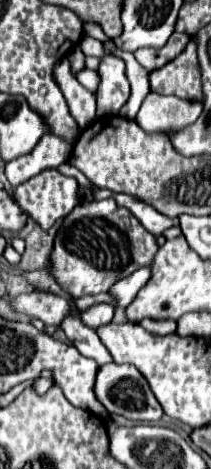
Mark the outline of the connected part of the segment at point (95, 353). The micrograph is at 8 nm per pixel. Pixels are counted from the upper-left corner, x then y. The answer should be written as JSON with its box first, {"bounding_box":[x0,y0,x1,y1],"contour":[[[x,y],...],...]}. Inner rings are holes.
{"bounding_box":[61,316,113,366],"contour":[[[77,316],[69,318],[69,322],[65,322],[65,326],[61,326],[67,334],[67,338],[77,346],[77,350],[81,350],[83,356],[95,360],[99,366],[113,362],[111,354],[105,350],[105,346],[101,346],[101,340],[97,338],[95,330],[85,326]]]}

